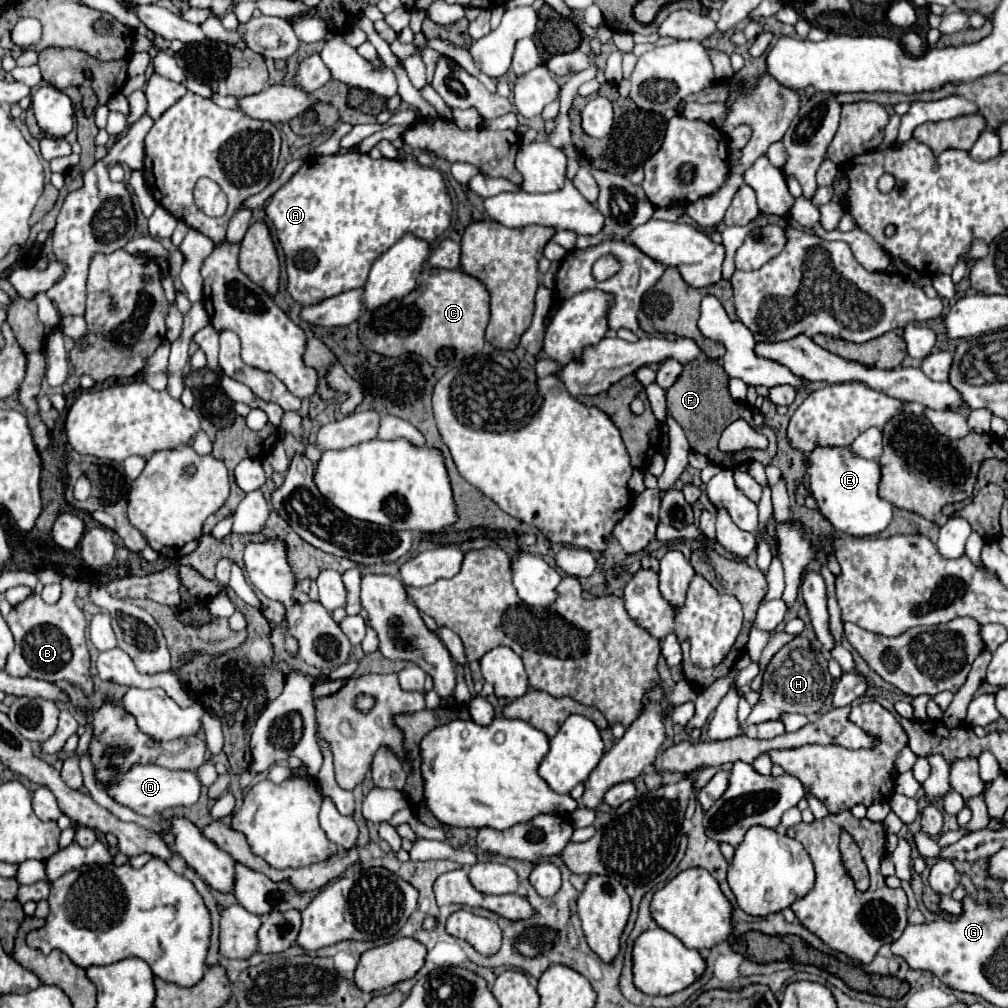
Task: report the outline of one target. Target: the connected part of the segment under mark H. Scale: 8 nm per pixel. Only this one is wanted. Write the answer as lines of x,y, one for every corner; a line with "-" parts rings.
797,635
793,641
783,645
769,665
763,671
763,685
759,691
757,705
751,707
751,713
745,725
763,723
763,721
777,721
785,713
801,713
805,717
813,717
823,707
825,699
833,691
833,677
827,671
825,655
809,643
803,635

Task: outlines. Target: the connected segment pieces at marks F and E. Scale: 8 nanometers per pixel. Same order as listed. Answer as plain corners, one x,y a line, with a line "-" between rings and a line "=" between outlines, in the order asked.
699,357
691,363
687,363
683,367
683,373
679,375
679,379
667,389
665,397
667,397
667,411
673,415
673,419
683,427
685,437
691,445
691,451
705,455
713,465
721,467
721,469
737,469
743,463
751,463
751,461
759,461
763,465
769,465
771,459
777,453
777,443
775,443
775,433
771,427
765,425
765,437
769,439
769,447
763,451
757,449
745,449
745,451
737,451
737,453
723,453
717,447
717,441
723,433
723,429
733,423
735,419
743,417
747,423
753,425
753,413
751,407
745,403
737,403
731,399
729,391
727,391
727,383
729,377
723,371
721,365
717,365
713,359
707,357
=
817,447
809,455
807,479
811,495
817,501
823,517
841,533
853,537
873,537
887,529
893,517
891,503
877,495
879,485
879,463
855,459
849,447

